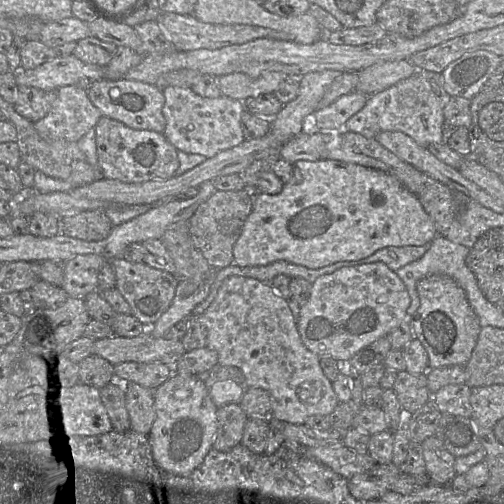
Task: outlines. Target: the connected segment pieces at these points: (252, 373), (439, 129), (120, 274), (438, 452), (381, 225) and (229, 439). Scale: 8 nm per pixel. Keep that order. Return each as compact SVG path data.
M230 276L223 281L203 316L207 327L207 346L217 352L218 364L237 367L248 387L266 390L271 396L271 417L281 422L304 424L309 416L326 416L336 408L339 401L332 382L320 367L320 357L303 344L288 301L276 293L270 283L250 277Z
M417 70L412 76L395 85L369 95L365 106L346 123L344 131L376 139L383 131L399 131L410 136L417 144L428 148L432 143L444 143L444 108L451 96L443 86L442 73Z
M123 255L112 259L116 269L117 288L132 309L132 313L146 326L152 326L170 306L178 285L175 274L154 268L144 262L132 262Z
M435 435L423 440L422 447L428 477L433 483L449 484L457 474L455 471L456 457L444 447Z
M337 160L293 164L293 173L280 193L256 193L252 210L233 246L233 263L240 267L264 266L283 260L310 269L339 261L360 260L388 246L420 246L439 235L418 197L395 176L358 164Z
M239 403L217 407L217 431L212 448L227 451L239 444L248 416Z

